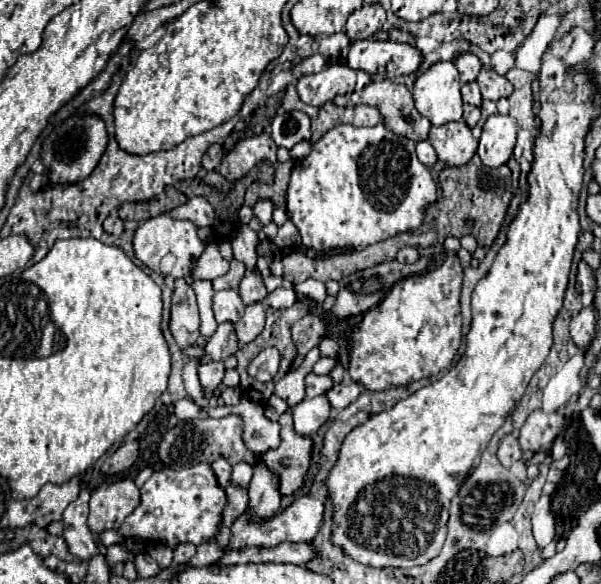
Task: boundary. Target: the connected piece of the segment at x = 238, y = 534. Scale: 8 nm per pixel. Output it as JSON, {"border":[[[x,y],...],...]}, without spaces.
{"border":[[[303,496],[299,500],[295,500],[283,514],[277,514],[275,518],[271,518],[265,524],[251,524],[247,522],[245,516],[239,516],[235,520],[235,524],[231,526],[231,550],[239,550],[245,546],[263,546],[263,548],[273,548],[281,542],[311,542],[323,524],[323,512],[325,506],[321,500],[313,498],[313,496]]]}

